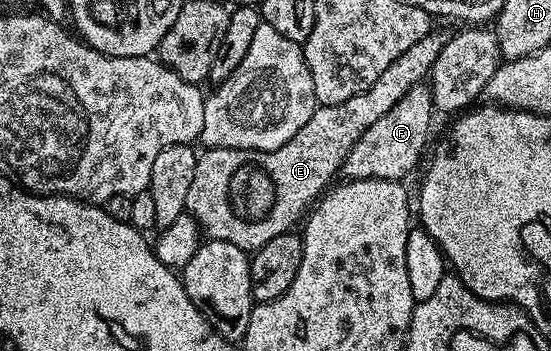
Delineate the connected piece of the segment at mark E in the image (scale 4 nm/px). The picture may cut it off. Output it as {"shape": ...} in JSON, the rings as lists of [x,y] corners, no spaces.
{"shape":[[[437,33],[420,37],[412,49],[392,61],[392,65],[376,77],[376,85],[356,93],[356,97],[348,97],[348,101],[315,107],[300,133],[284,141],[280,149],[241,151],[212,147],[203,150],[196,161],[196,173],[192,173],[186,211],[197,219],[199,228],[209,238],[228,241],[247,253],[257,251],[272,241],[272,237],[280,237],[291,230],[295,226],[293,223],[307,214],[311,204],[331,184],[330,178],[339,172],[352,145],[356,145],[356,141],[368,133],[368,128],[380,121],[380,117],[384,117],[384,113],[388,113],[408,89],[429,76],[443,42],[443,36]]]}

